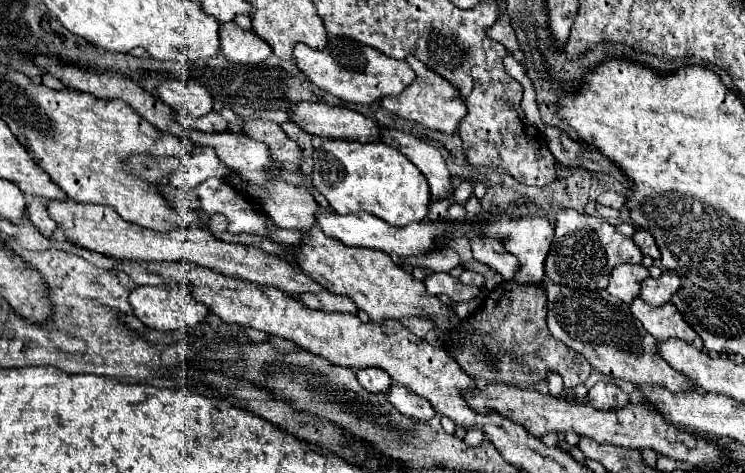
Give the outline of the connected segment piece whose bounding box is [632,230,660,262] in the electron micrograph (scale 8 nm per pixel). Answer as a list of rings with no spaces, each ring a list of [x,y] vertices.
[[[636,230],[636,234],[632,236],[632,240],[634,240],[636,246],[642,250],[642,254],[652,256],[656,262],[660,260],[660,252],[658,252],[658,248],[656,248],[656,244],[654,244],[654,238],[652,238],[646,230]]]

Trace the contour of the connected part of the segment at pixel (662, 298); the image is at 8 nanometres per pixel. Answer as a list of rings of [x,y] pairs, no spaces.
[[[664,272],[658,280],[646,278],[642,282],[642,288],[640,288],[638,298],[642,298],[650,306],[654,306],[654,304],[666,304],[666,302],[670,302],[670,296],[678,288],[680,288],[680,278],[676,274]]]

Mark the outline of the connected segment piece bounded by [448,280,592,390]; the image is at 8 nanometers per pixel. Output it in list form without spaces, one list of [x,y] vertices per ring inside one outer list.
[[[514,280],[500,282],[486,296],[484,304],[472,312],[458,328],[454,350],[448,350],[460,368],[472,376],[482,378],[488,384],[504,382],[518,384],[520,388],[542,386],[548,370],[562,376],[568,390],[584,384],[592,368],[588,360],[566,348],[556,340],[546,326],[546,294],[536,284],[516,284]]]

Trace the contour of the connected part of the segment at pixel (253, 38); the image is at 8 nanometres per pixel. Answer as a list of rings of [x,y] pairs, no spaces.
[[[234,22],[220,26],[220,52],[238,64],[256,64],[272,54],[272,48],[254,32]]]

